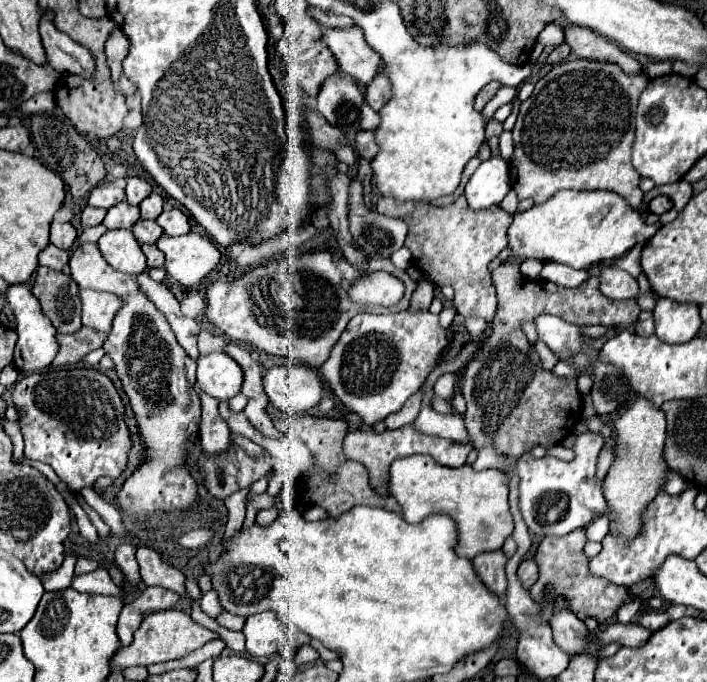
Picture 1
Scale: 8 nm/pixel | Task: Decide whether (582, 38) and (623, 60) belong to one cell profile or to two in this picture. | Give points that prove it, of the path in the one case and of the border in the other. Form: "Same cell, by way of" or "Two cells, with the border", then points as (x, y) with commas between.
Same cell, by way of (593, 43)

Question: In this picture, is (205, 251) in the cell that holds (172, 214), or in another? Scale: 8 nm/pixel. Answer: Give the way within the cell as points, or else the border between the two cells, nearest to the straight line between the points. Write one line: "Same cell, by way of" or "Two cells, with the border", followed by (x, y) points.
Two cells, with the border (164, 234), (170, 235), (171, 237), (178, 237), (186, 235), (190, 232)

